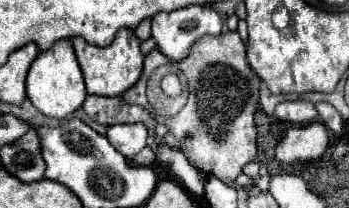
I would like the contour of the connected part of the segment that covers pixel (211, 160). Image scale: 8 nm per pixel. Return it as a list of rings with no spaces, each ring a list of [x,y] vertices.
[[[238,32],[206,36],[194,44],[188,58],[178,62],[178,68],[188,80],[188,102],[180,114],[170,118],[156,116],[156,120],[178,140],[180,150],[198,172],[216,176],[224,184],[234,184],[242,168],[258,152],[254,112],[258,108],[260,78],[246,62],[246,44]]]

